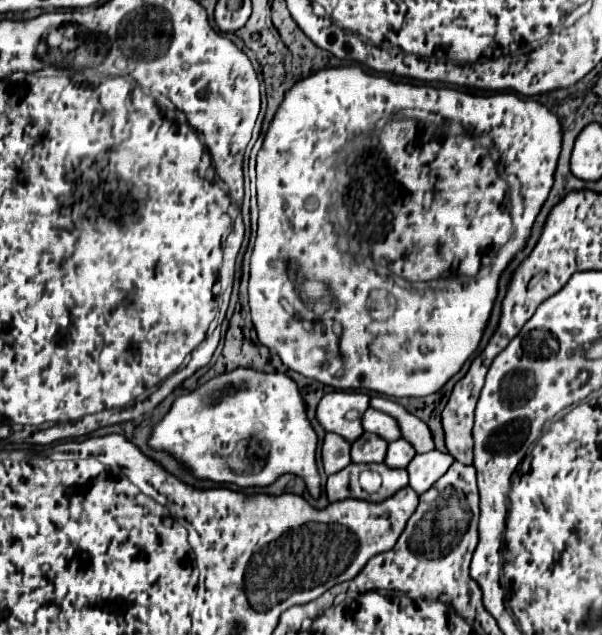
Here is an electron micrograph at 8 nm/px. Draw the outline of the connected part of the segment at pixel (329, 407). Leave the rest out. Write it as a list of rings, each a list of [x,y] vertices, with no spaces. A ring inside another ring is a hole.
[[[333,391],[327,393],[317,407],[317,419],[329,433],[337,433],[349,443],[361,437],[363,427],[361,421],[349,421],[345,419],[345,413],[351,409],[357,409],[361,415],[367,411],[371,397],[365,393],[353,393],[353,391]]]

